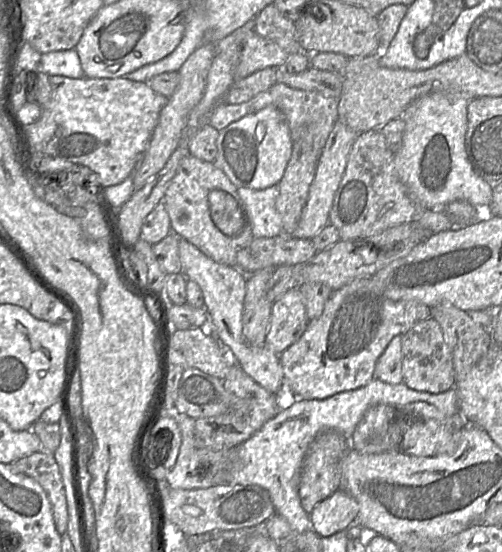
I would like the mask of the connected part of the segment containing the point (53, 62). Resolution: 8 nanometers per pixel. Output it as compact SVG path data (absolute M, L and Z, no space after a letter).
M75 48L42 54L40 64L41 71L49 76L60 75L74 79L85 77Z

